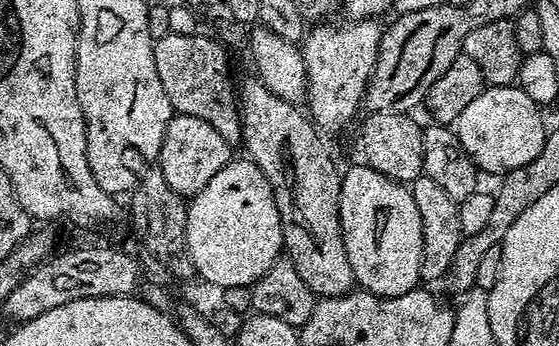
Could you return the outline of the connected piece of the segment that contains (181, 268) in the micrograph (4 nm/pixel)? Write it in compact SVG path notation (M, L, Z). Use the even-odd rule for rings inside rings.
M155 166L138 177L134 189L130 191L130 198L129 222L131 218L133 230L144 248L175 277L181 280L194 279L195 265L188 256L187 238L184 236L187 223L187 202L184 197L173 192L164 174Z

